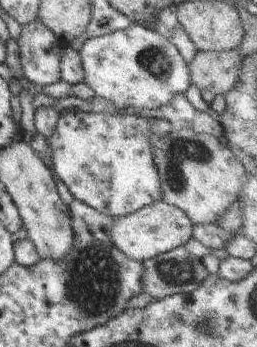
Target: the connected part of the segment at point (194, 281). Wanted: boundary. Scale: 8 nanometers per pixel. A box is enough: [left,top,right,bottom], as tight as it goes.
[141,246,209,300]

